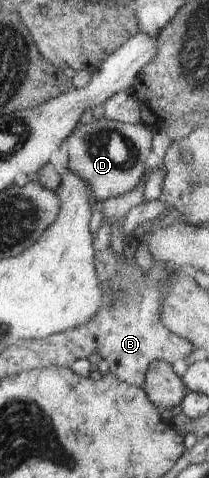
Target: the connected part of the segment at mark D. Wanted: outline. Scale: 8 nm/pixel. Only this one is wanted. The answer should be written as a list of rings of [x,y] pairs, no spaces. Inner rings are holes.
[[[101,118],[81,125],[68,138],[68,166],[89,182],[95,200],[114,199],[141,186],[148,178],[146,160],[153,152],[155,131],[144,123],[130,125]]]

